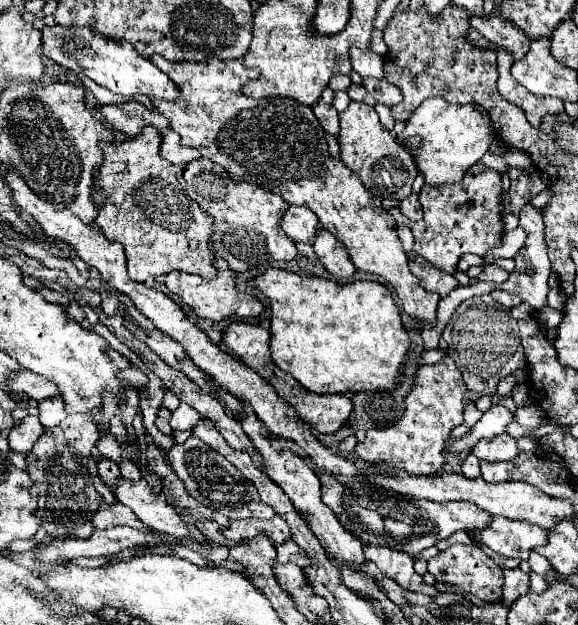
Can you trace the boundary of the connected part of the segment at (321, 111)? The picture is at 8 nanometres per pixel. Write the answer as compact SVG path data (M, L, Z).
M322 99L316 101L316 103L312 105L312 109L314 109L314 115L318 117L320 125L324 127L324 131L330 133L330 135L334 135L334 137L338 137L338 133L340 133L338 111L336 111L332 105L326 105Z

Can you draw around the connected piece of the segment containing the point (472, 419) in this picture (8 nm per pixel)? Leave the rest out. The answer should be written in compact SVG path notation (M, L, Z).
M468 401L466 403L466 409L464 409L464 425L466 427L472 427L480 417L482 417L482 413L478 411L476 401Z

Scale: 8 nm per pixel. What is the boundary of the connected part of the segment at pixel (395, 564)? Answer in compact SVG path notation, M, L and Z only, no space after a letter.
M364 547L364 557L368 561L374 561L378 565L378 569L394 579L400 587L408 589L408 591L416 591L416 593L424 593L424 595L438 595L436 587L430 587L422 581L422 577L414 571L414 559L402 551L394 551L388 547Z

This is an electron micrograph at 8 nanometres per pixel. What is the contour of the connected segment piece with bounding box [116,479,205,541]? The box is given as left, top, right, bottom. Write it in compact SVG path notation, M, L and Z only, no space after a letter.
M120 479L116 499L128 505L142 523L146 523L158 533L166 533L174 539L194 537L198 541L205 541L205 536L194 525L186 523L176 509L166 501L164 493L156 495L150 489L150 483L146 479L140 479L136 483Z

